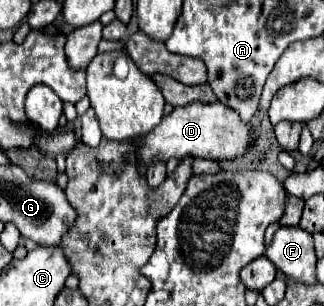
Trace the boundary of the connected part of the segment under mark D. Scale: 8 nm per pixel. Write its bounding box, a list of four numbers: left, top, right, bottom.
[135,102,255,164]

